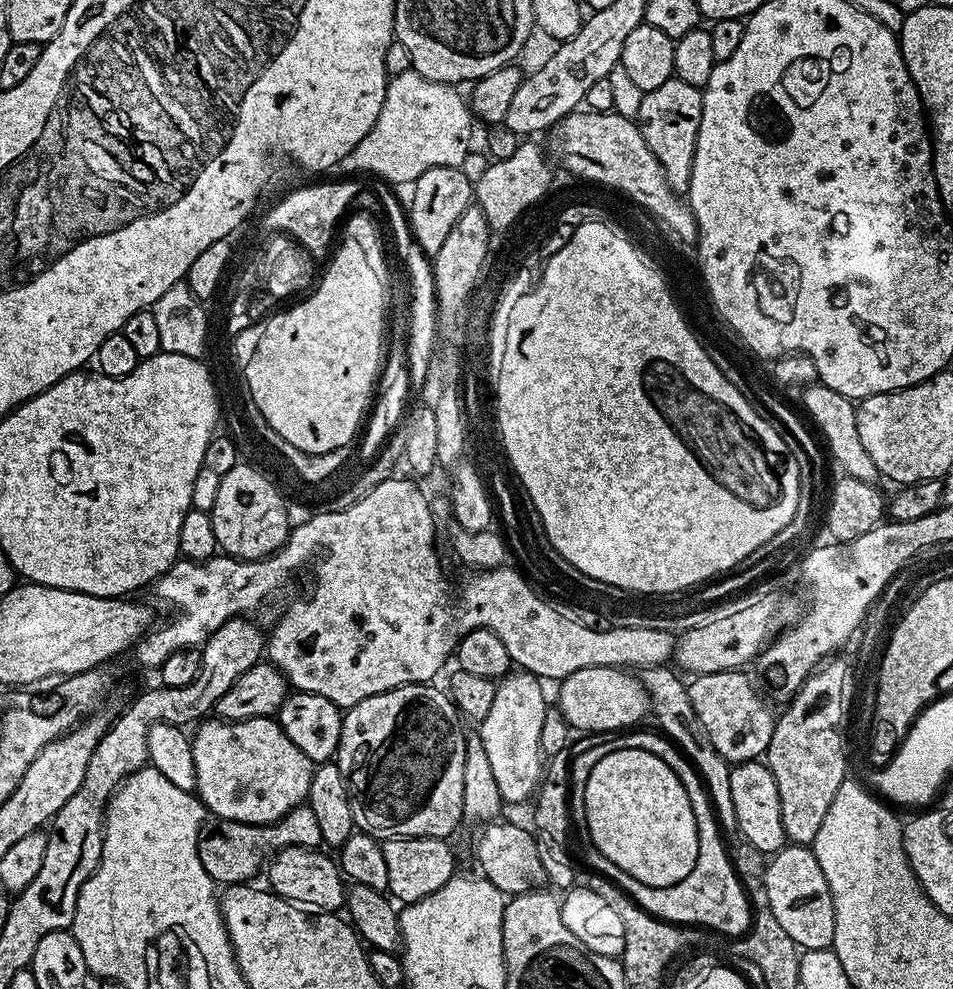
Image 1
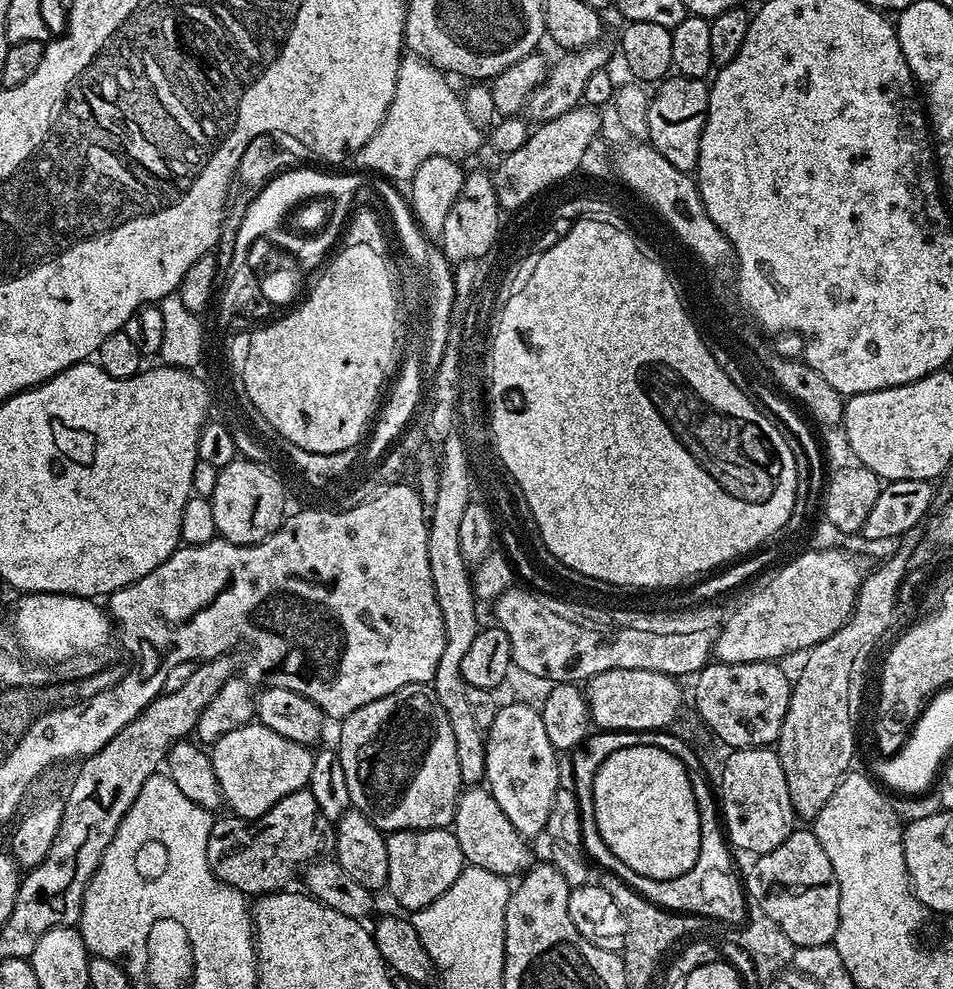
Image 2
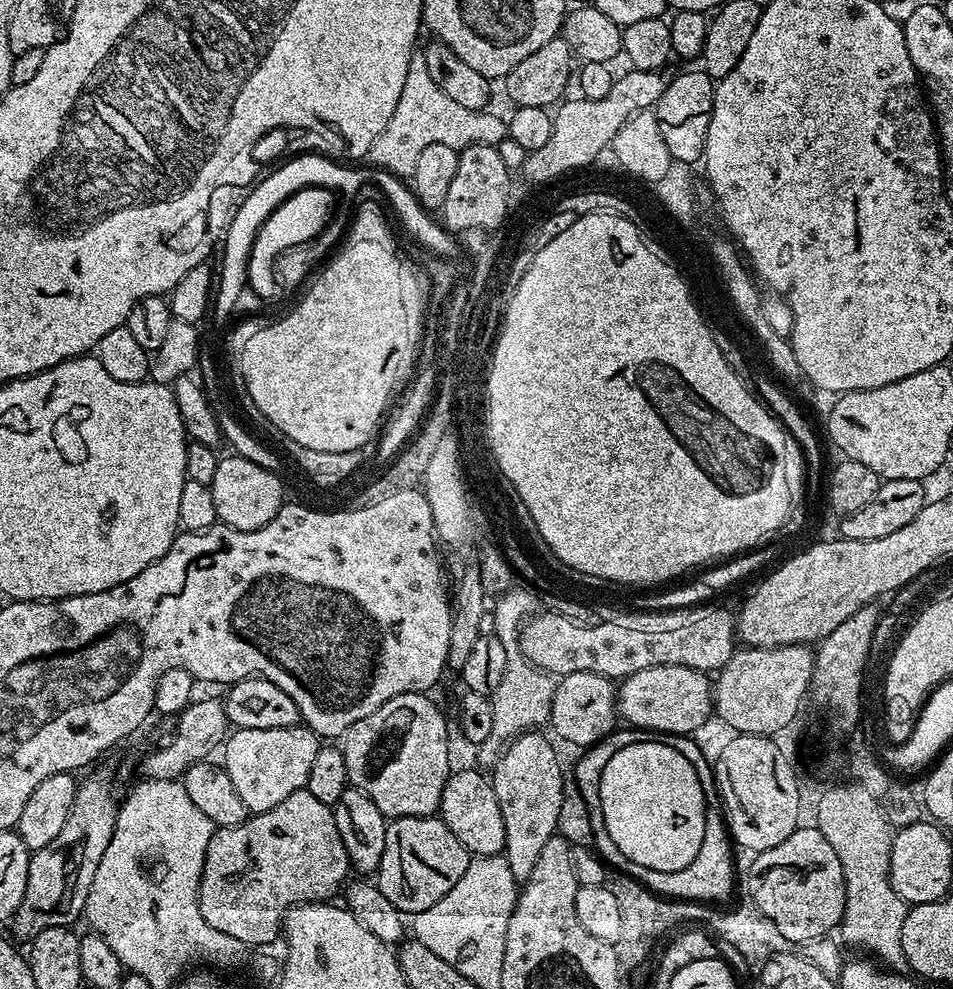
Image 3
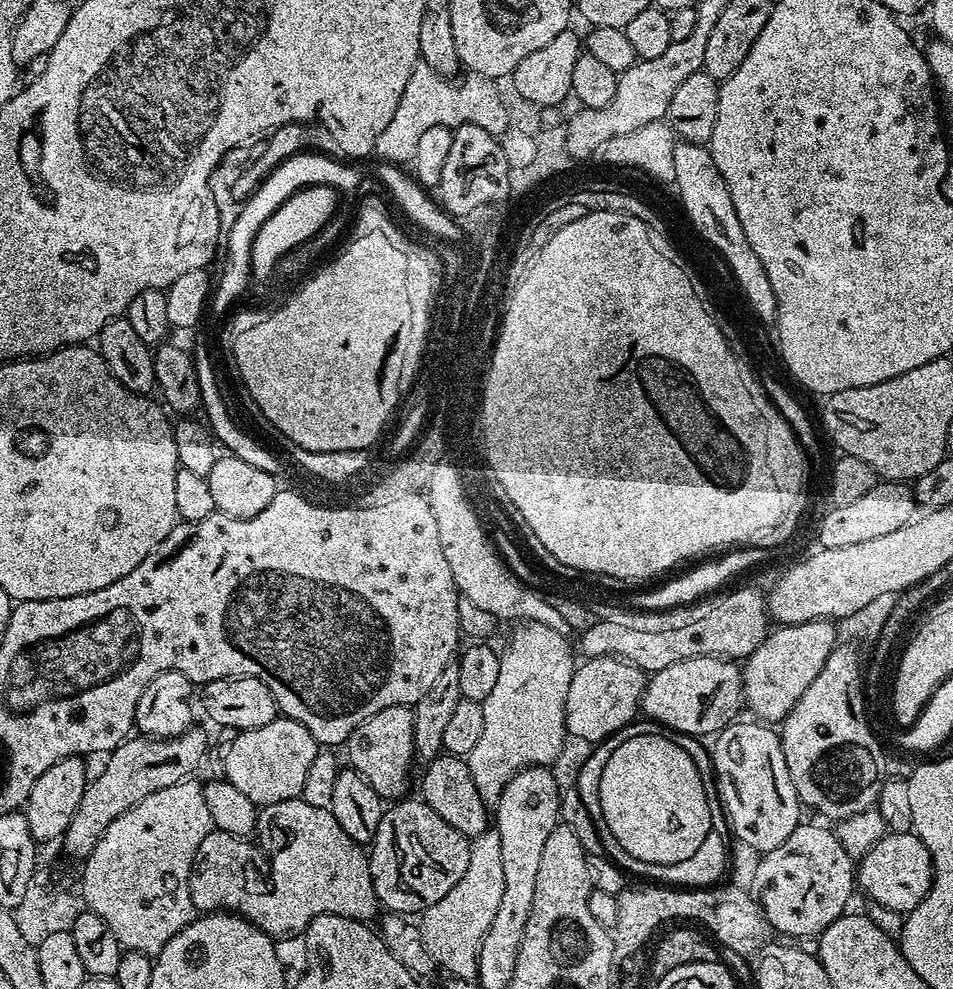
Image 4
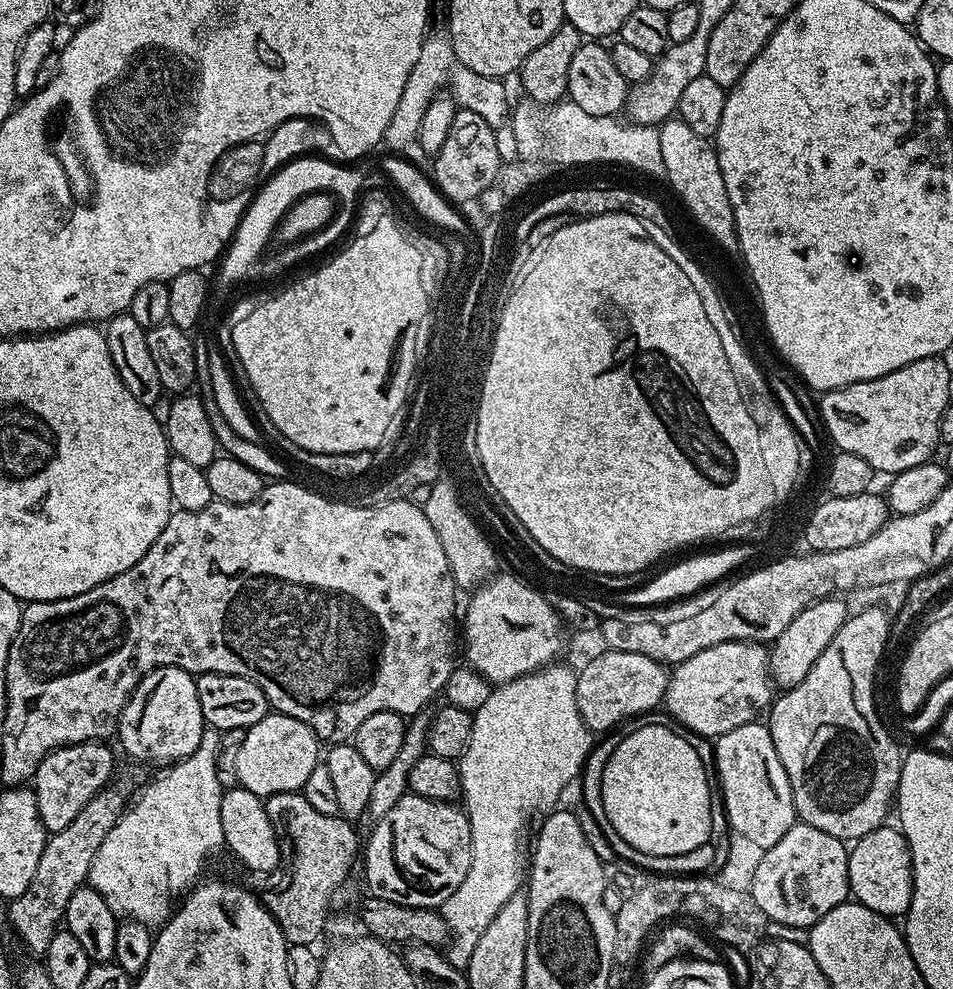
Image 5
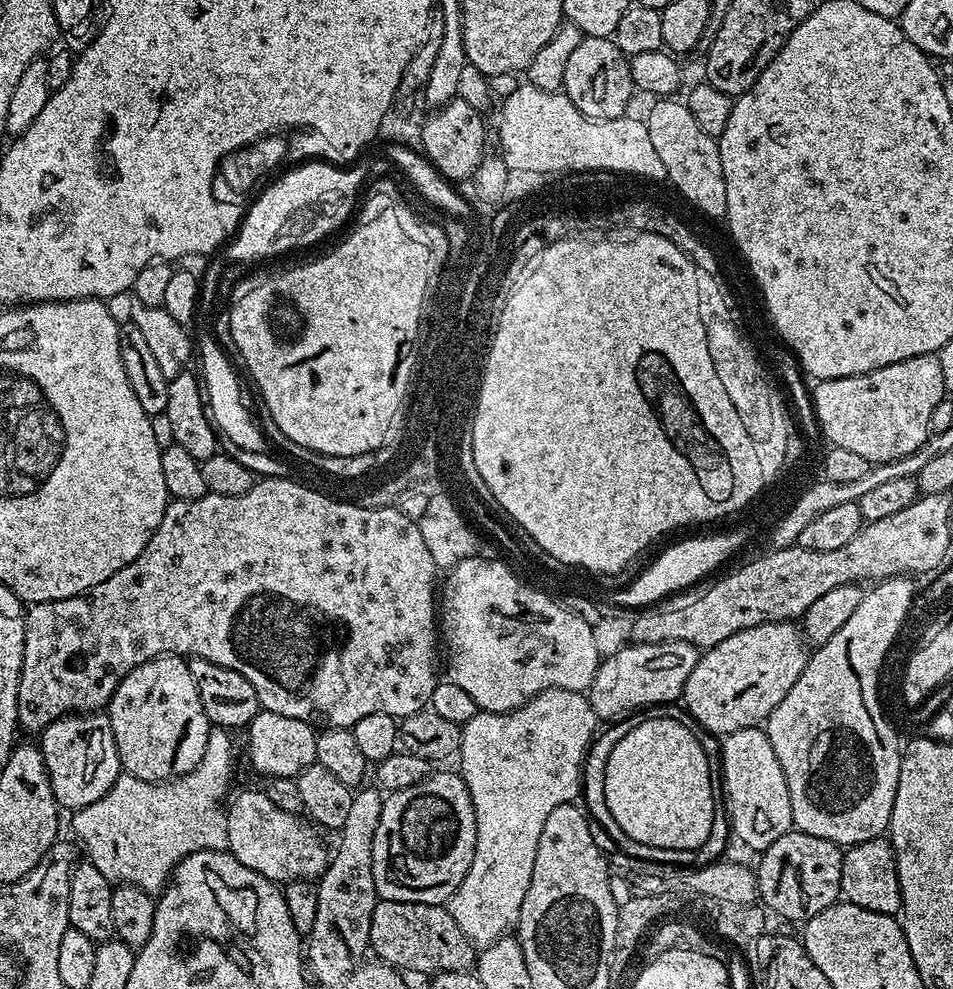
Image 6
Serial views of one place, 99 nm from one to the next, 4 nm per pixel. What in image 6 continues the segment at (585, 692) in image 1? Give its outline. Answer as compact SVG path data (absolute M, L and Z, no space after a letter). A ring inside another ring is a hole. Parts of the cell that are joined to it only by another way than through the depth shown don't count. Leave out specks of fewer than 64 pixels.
M792 622L763 624L730 634L726 642L707 649L694 670L690 670L683 707L697 725L717 738L728 736L734 730L763 725L774 706L786 698L786 690L798 682L809 655L801 629Z

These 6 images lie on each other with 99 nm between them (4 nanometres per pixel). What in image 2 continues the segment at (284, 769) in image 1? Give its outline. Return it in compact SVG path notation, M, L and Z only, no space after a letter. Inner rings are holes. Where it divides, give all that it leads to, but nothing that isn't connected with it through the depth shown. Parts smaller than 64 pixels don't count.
M249 722L218 738L210 755L223 803L229 804L239 819L257 820L286 794L308 787L314 752L309 745L290 742L258 722Z

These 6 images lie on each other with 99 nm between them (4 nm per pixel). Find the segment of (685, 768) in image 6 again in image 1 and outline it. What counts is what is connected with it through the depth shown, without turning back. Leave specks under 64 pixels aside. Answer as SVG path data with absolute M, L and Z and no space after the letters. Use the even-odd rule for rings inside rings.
M619 748L606 754L606 758L590 770L584 784L584 813L588 823L586 835L592 839L591 847L610 858L610 862L630 874L630 878L646 882L646 886L664 887L682 882L682 878L694 870L698 858L698 826L690 806L690 794L686 794L686 786L682 786L676 771L662 762L658 752Z

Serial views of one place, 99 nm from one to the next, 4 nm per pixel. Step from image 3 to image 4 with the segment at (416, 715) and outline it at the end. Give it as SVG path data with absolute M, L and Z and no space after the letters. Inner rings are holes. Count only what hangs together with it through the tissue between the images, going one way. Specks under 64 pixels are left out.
M395 704L386 710L378 710L370 718L366 718L354 729L347 738L347 763L370 786L374 786L376 793L385 802L396 802L405 795L408 779L412 776L412 764L416 760L414 746L414 714L407 704Z

